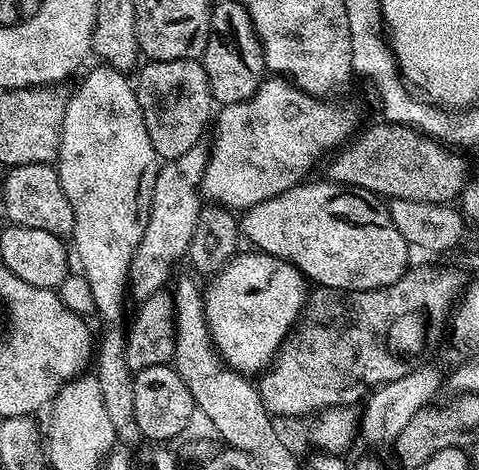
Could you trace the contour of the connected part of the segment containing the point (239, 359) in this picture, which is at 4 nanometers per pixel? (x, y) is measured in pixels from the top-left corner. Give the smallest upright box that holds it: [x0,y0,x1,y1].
[202,253,308,376]

